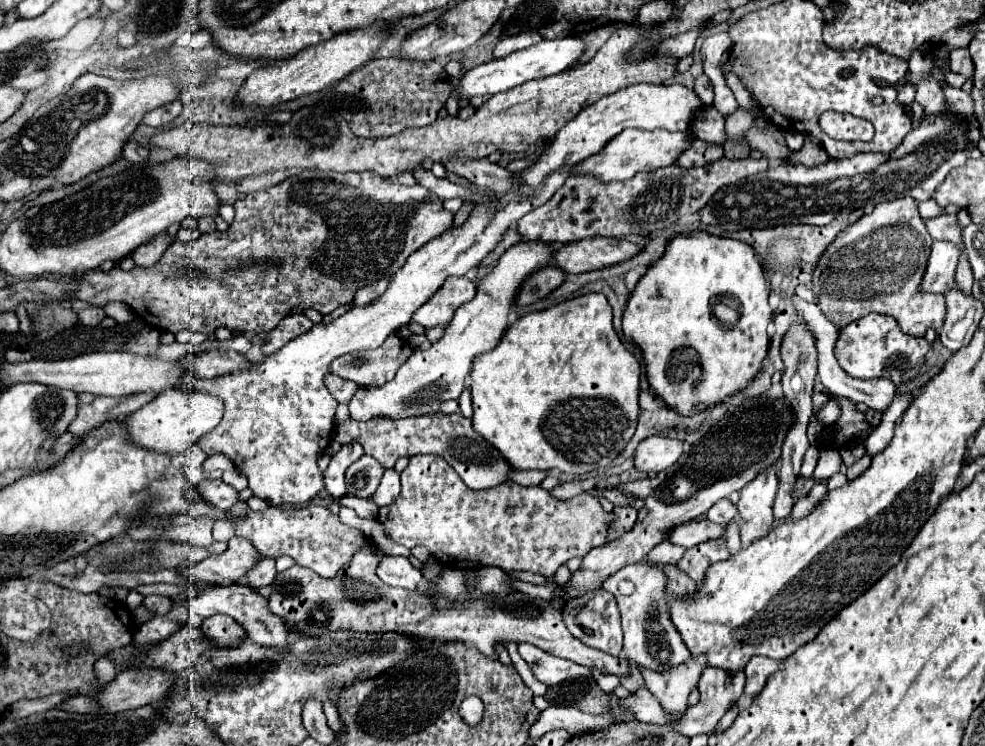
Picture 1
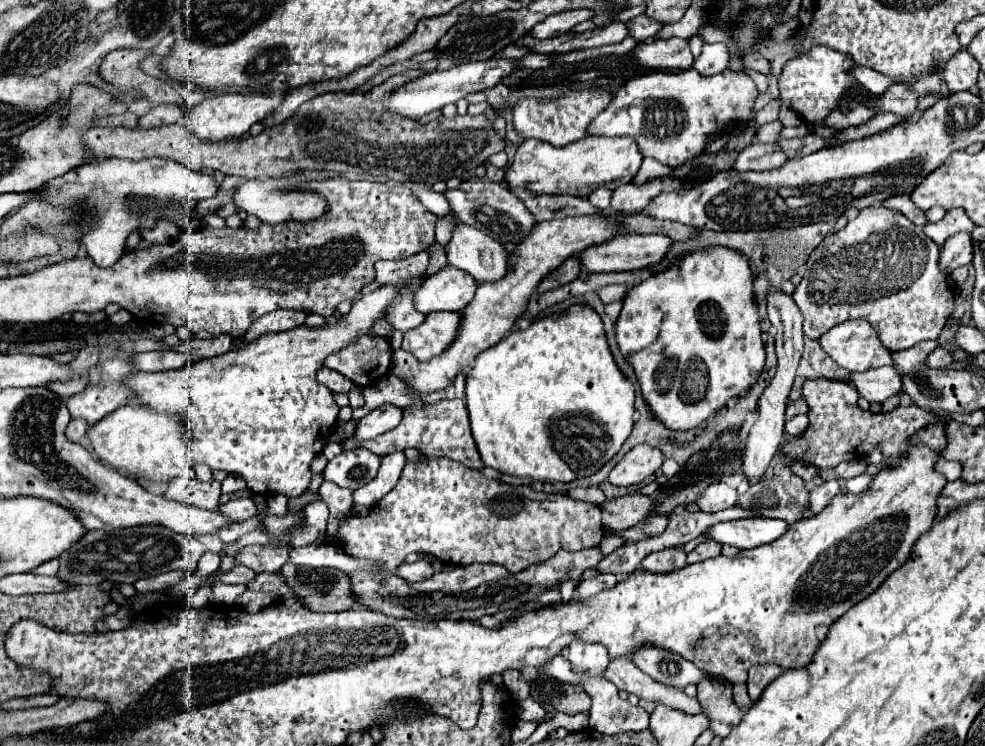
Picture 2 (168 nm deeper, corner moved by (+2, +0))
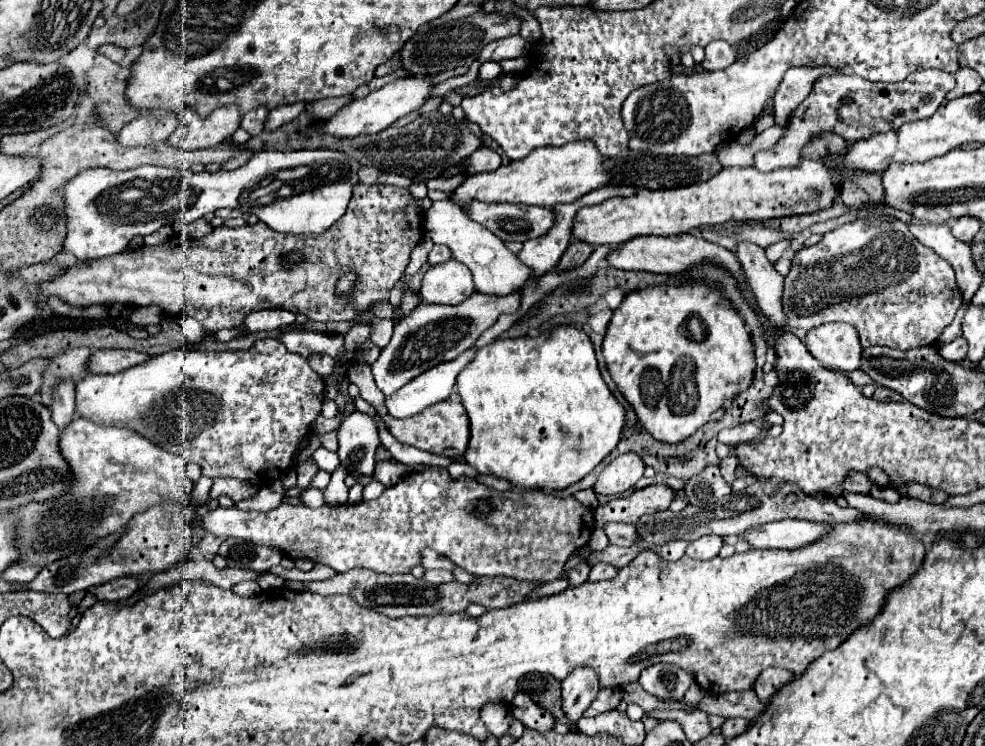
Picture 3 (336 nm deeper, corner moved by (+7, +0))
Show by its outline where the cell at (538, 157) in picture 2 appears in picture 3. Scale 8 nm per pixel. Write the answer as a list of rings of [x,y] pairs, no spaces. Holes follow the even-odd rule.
[[[592,139],[572,141],[562,147],[538,147],[520,161],[498,167],[490,173],[476,173],[454,191],[454,203],[464,207],[468,201],[478,199],[486,203],[526,203],[540,207],[554,207],[556,203],[574,203],[582,195],[608,185],[610,173],[604,167],[604,157]]]

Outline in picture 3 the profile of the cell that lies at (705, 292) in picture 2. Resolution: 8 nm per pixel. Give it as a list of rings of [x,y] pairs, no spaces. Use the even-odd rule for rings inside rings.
[[[696,281],[696,285],[698,287],[654,285],[628,293],[614,311],[602,345],[606,367],[634,407],[638,421],[654,439],[666,443],[678,443],[696,433],[724,401],[734,399],[750,387],[756,369],[750,333],[732,301],[724,297],[722,287],[706,287],[704,281]]]

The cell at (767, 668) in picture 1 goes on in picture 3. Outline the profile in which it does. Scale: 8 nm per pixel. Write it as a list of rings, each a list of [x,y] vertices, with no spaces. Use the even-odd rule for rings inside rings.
[[[764,669],[760,677],[754,683],[754,693],[762,703],[768,703],[768,699],[784,685],[792,681],[792,673],[784,669]]]

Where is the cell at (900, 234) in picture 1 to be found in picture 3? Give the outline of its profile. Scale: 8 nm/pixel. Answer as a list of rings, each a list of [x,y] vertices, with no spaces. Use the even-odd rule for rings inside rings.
[[[856,219],[830,233],[822,241],[800,249],[792,259],[792,269],[784,281],[784,313],[788,315],[788,329],[804,339],[812,327],[844,321],[858,329],[862,347],[882,345],[892,349],[914,349],[934,345],[946,325],[952,323],[962,305],[962,293],[956,285],[954,269],[948,261],[924,247],[902,221],[884,219]]]

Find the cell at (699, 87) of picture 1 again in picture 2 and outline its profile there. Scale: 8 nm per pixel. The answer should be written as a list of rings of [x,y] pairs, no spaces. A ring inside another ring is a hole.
[[[709,43],[703,47],[701,55],[695,59],[693,67],[701,75],[715,75],[725,71],[729,65],[729,51],[723,43]]]

